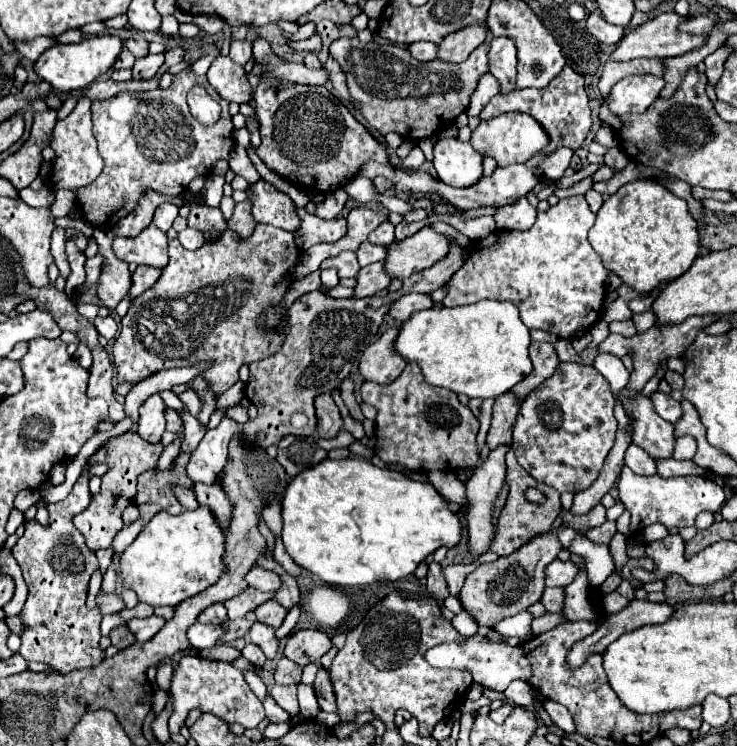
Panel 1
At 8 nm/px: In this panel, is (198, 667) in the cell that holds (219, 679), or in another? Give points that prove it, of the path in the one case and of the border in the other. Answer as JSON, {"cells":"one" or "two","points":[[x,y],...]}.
{"cells":"one","points":[[208,672]]}

